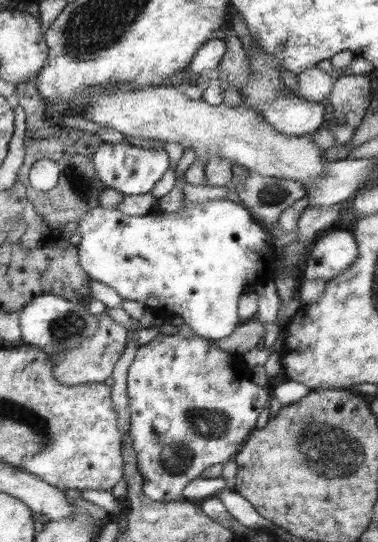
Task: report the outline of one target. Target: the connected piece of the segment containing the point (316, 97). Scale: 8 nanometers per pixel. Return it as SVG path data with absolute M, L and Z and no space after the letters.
M312 67L297 74L297 87L301 98L320 103L333 91L335 76Z

